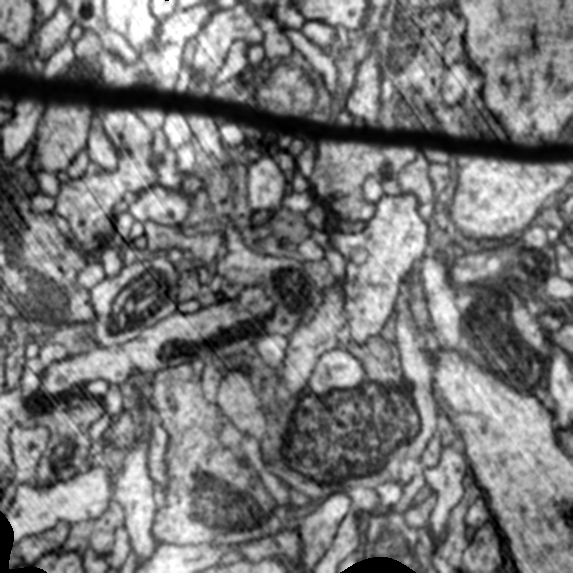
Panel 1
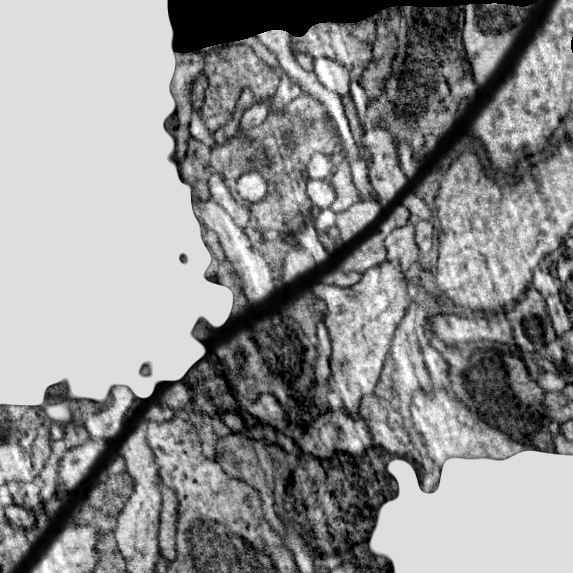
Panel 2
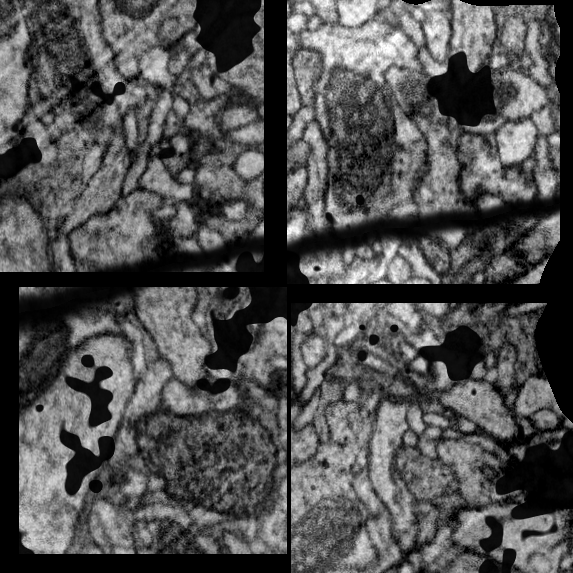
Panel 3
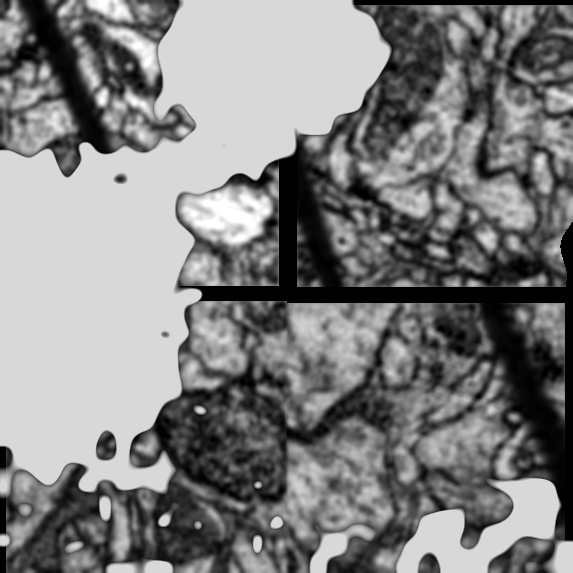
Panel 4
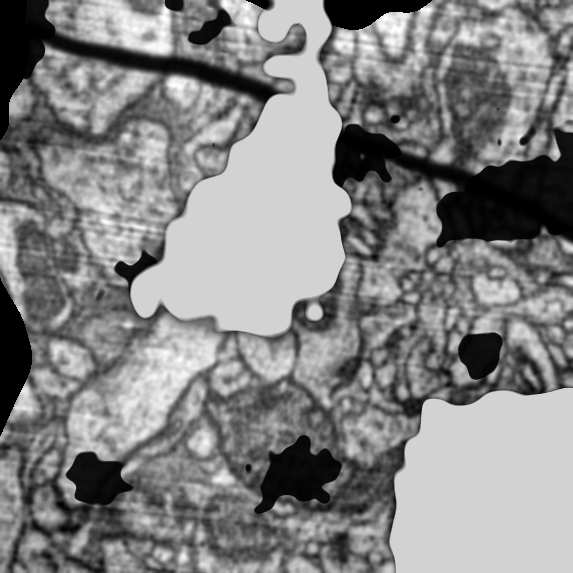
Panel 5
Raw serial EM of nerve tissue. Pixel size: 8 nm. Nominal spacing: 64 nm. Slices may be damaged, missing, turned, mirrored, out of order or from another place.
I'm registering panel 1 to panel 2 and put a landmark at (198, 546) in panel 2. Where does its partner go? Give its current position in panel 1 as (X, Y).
(192, 488)

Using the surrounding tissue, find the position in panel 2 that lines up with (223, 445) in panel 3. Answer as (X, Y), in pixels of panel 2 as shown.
(332, 489)

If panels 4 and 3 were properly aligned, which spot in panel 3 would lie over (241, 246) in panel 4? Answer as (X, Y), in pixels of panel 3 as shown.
(558, 563)

